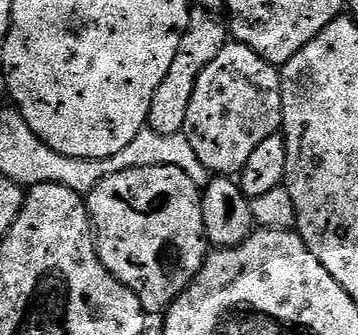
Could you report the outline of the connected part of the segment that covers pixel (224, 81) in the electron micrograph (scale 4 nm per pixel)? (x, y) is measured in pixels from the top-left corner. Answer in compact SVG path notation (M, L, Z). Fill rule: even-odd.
M228 41L217 57L207 65L205 72L197 78L197 88L193 88L193 100L189 100L189 113L185 115L183 134L189 140L197 160L215 176L237 176L245 168L245 162L259 145L269 136L279 134L283 124L281 104L280 67L266 62L253 48L243 42Z

